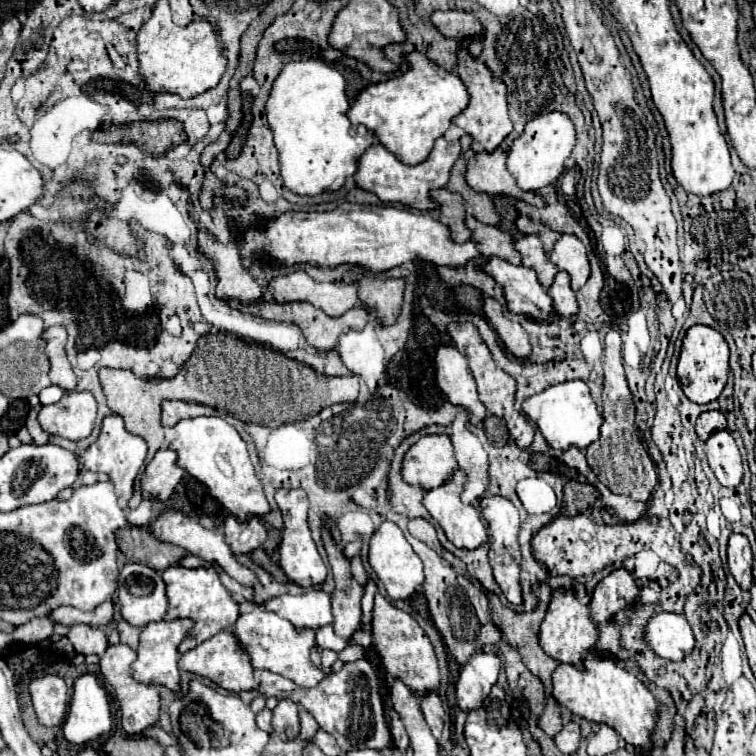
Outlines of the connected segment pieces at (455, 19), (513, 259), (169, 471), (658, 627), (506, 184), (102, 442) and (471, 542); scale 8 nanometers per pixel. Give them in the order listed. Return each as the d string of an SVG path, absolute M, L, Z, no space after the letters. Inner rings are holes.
M435 11L431 13L429 21L437 27L437 31L451 39L465 39L469 37L469 53L473 57L479 57L483 49L483 29L481 23L473 13L465 11Z
M467 217L465 225L473 231L471 241L477 245L477 249L483 257L495 255L495 257L501 257L513 265L521 263L521 255L513 249L513 241L511 241L509 233L505 233L497 227L491 227L491 225L481 225L473 217Z
M163 447L155 453L153 461L145 467L141 477L141 491L145 497L153 497L159 501L167 501L173 489L179 485L183 477L183 469L175 465L177 453Z
M661 611L647 621L643 639L657 657L669 661L681 661L695 647L687 619L669 611Z
M463 135L459 139L461 143L461 155L467 161L465 181L471 189L489 193L489 195L507 195L513 199L521 199L529 205L545 205L541 197L537 197L531 191L523 191L517 181L513 181L513 175L507 171L507 151L497 147L493 153L473 153L471 151L471 137ZM475 167L475 175L469 171Z
M109 415L103 419L101 423L101 433L97 437L95 443L91 443L85 453L81 455L81 461L83 461L83 469L89 469L89 471L103 471L109 475L109 479L113 481L115 485L115 491L117 491L117 497L119 497L119 505L123 509L127 509L127 503L133 495L133 483L135 483L135 477L145 461L145 455L147 455L147 445L145 441L141 441L141 437L137 435L131 435L121 417L117 415Z
M455 469L449 477L449 481L445 481L441 487L435 487L435 489L429 489L425 491L423 495L423 505L425 509L431 513L431 517L441 525L441 529L445 531L447 539L455 545L455 547L461 547L461 549L477 549L479 545L487 543L489 539L489 533L487 533L487 527L481 519L481 513L475 505L463 505L461 503L461 489L463 489L463 483L465 483L465 473L461 473L461 469Z

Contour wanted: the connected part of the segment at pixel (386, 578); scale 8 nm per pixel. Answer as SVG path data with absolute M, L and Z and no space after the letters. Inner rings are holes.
M383 521L379 529L373 533L369 541L369 565L377 573L383 587L387 589L389 599L407 599L425 579L421 559L413 553L411 545L405 541L401 529L391 521Z

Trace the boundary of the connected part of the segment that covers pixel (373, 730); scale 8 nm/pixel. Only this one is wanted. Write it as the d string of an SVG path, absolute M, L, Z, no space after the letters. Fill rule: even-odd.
M359 659L355 663L343 665L339 673L327 675L317 687L305 689L297 685L295 681L281 677L273 671L257 669L255 671L255 681L257 681L257 691L265 697L279 697L279 699L291 699L295 703L301 703L319 723L321 729L331 733L339 747L343 751L353 751L353 749L375 749L381 751L389 747L391 743L391 733L385 721L385 707L379 695L379 679L373 671L373 667L365 661Z

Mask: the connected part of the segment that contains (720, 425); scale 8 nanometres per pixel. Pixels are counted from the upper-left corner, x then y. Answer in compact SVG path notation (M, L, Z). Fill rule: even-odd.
M705 411L699 415L699 419L695 423L695 433L701 441L707 441L709 435L723 431L725 427L727 427L727 421L721 411Z

